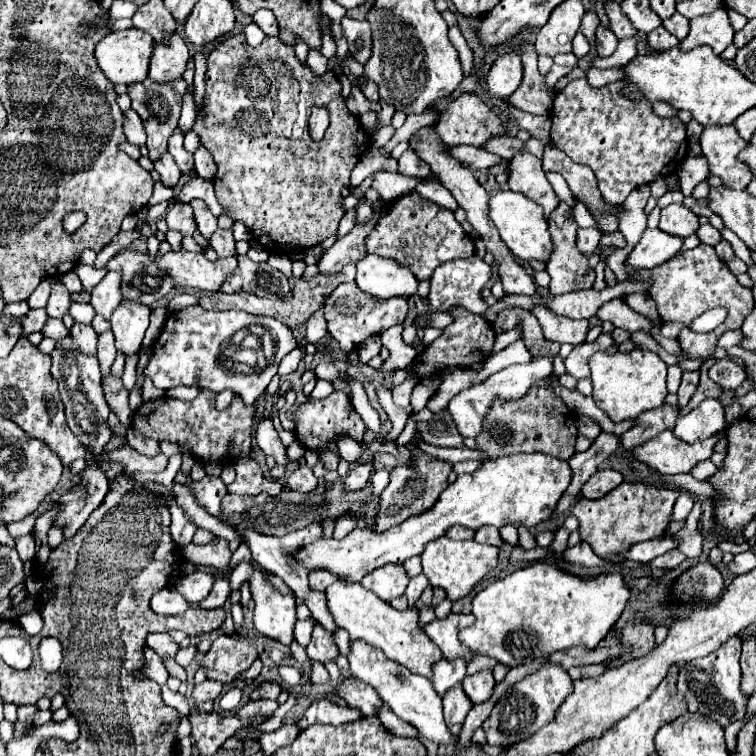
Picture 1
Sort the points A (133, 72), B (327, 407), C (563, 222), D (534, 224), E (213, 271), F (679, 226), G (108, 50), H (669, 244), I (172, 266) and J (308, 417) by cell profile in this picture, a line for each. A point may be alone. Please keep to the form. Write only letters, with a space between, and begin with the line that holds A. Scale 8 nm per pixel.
A G
B J
C
D
E I
F
H

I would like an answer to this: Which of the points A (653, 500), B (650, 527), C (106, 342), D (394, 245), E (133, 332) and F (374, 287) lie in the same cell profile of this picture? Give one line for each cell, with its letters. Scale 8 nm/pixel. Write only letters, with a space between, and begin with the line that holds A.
A B
C
D
E
F

